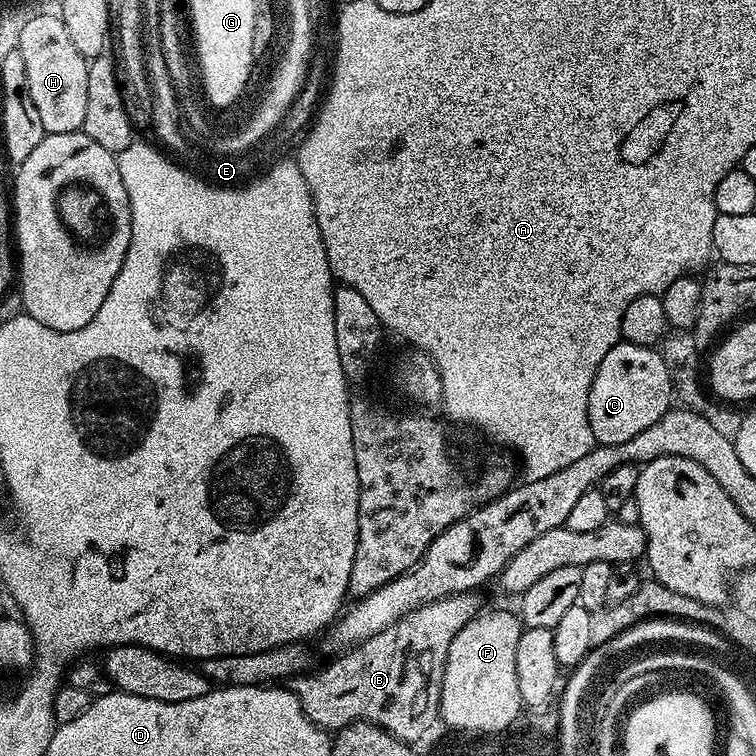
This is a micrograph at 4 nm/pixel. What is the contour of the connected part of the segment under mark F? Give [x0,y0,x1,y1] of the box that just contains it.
[444,611,522,728]

